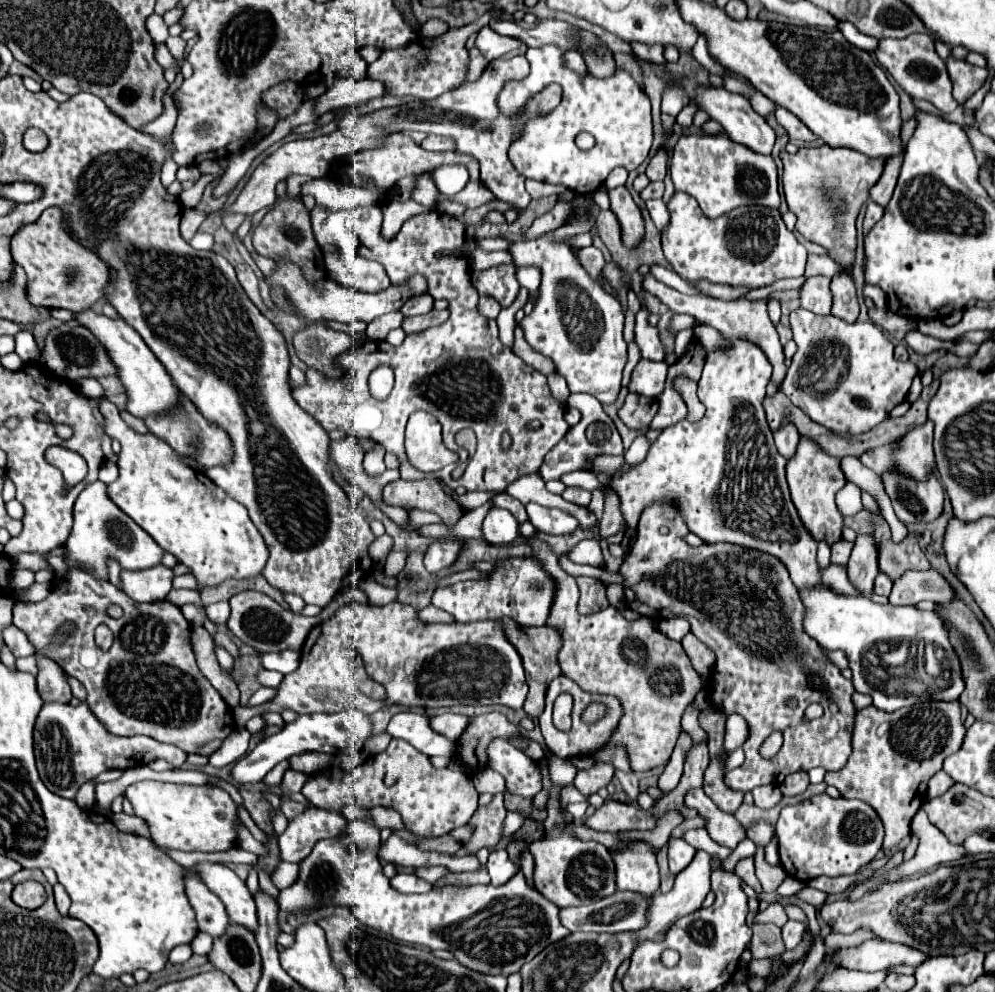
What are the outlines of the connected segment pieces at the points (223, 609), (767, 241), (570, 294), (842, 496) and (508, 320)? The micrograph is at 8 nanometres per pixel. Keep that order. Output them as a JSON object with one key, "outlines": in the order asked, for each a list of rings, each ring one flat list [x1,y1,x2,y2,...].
{"outlines":[[[226,601,206,605,206,615,214,623,226,623,228,621,228,615,230,615,230,605]],[[676,191,672,199,668,201,668,213,670,221,666,225,666,231,662,233,662,247,664,255,670,261,672,269,690,283,696,281,710,281,710,283,720,283,720,285,730,285,730,287,748,287,748,289,760,289,766,287,778,279,784,277,802,277,804,275,804,265,806,265,806,247,798,243,792,231,786,229,782,215,778,209,768,209,762,205,744,205,736,207,730,213,718,217,718,219,708,219,694,197]],[[574,197,566,203,572,207,572,217,554,231,536,239,528,239,524,233,500,235,510,243,508,253,518,267,534,265,542,271,540,295,532,313,524,317,520,325,532,349,556,363,556,371,566,379,570,393,588,393,598,397,600,403,614,403,620,391,622,371,628,361,628,345,622,337,624,311,620,303,586,273,566,245,572,235,586,233,594,227,596,217,592,201,586,197]],[[846,483,846,487,836,495,836,505,840,509,842,515,856,515,858,511,862,511,862,501,860,501,860,487]],[[520,289,520,297,516,297,511,306,502,308,496,319,499,328,499,339,503,345,509,348,512,348,514,342,514,329,517,325,515,314,524,307,526,299,528,299,528,291]]]}

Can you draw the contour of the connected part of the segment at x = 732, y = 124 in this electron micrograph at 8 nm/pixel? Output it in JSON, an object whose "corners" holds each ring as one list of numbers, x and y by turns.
{"corners":[[700,87,696,105,700,109,704,109,712,119,716,119,726,129,726,133,730,135,732,141,738,141,740,145,744,145,744,147,752,149,754,153,760,153,760,155,770,155,772,153,772,143,776,141,774,129,768,125,768,121,762,115,758,115,750,107,750,103,742,95,730,93,730,91,720,89,720,87,708,87,708,89]]}

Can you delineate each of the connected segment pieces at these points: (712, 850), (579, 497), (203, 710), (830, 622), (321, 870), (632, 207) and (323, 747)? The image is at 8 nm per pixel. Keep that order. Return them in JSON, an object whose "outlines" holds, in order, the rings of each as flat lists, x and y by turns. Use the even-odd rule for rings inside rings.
{"outlines":[[[688,829,688,831,684,831,682,839,688,845,692,845,694,849,702,849,702,851,718,857,718,859,724,859,726,855,730,855,730,849,726,849,726,847,718,845,716,841,712,841,710,835,706,833,706,829]],[[566,487,564,493,562,493,562,497,564,497,566,501,576,503,576,505,589,505,591,501,590,491,580,489,580,487]],[[18,553,10,555,12,569,48,569,54,573,52,591,40,603,18,603,14,607,14,625,28,635,28,641,34,645,36,653,42,653,56,661,66,673,76,677,86,687,86,705,96,715,96,719,106,727,108,733,118,737,132,737,132,735,148,735,160,743,170,743,186,753,200,753,212,755,222,741,232,733,234,719,232,711,220,697,220,693,208,683,208,679,200,673,194,651,190,645,190,623,184,619,180,607,172,605,170,601,156,601,156,603,136,603,130,601,118,587,110,581,102,581,84,573,82,569,68,569,64,577,58,577,54,567,44,559,40,553],[108,605,120,605,124,615,120,619,110,619,104,611],[64,623,72,623,74,631,66,639,56,639,60,627],[106,623,114,633,114,645,108,651,102,651,94,643,94,629]],[[814,585,814,587,802,587,798,589,800,601,804,605,804,631,818,641,818,645,822,645,822,649,832,651,832,649,840,649,846,653,848,661,850,661,850,669,854,673,854,687,860,693,868,693,874,699,874,705,878,709,884,711,896,711,900,707,912,705,912,695,908,697,890,697,886,691,870,685,866,681,866,675,862,673,862,655,876,645,878,641,896,641,896,639,930,641,938,647,942,647,946,651,946,655,956,659,956,653,948,641,948,633,942,625,942,619,934,613,934,611,920,611,916,607,892,607,892,605,878,605,872,603,866,597,860,595,840,595,834,593,830,587,826,585]],[[356,819,348,823,348,833,346,837,340,839,322,839,314,845,310,857,306,857,300,863,300,877,298,881,282,889,278,895,278,905,284,911,300,911,308,907,320,907,324,905,348,905,354,913,358,909,358,921,380,929,388,935,392,935,398,941,406,943,418,943,430,949,448,949,456,955,456,959,466,965,468,969,488,973,488,975,512,975,520,971,520,967,528,961,532,961,544,947,550,943,556,943,570,935,566,927,562,927,560,917,558,917,558,907,542,897,542,893,530,889,526,885,526,879,522,877,522,871,516,873,506,885,494,887,494,885,472,885,472,887,442,887,442,889,432,889,430,893,424,895,404,895,396,889,392,889,390,880,383,873,383,866,377,857,377,851,380,844,380,829,374,825,372,819],[355,845,358,852,350,853,348,847]],[[616,187,610,193,610,211,620,223,622,245,626,249,636,249,644,239,644,217,638,205,632,201,626,187]],[[348,709,342,713,310,713,310,715,300,715,296,721,286,723,286,727,270,737,266,737,262,743,254,747,244,759,240,759,234,765,234,779,244,785,244,783,258,783,264,779,264,775,278,765,284,759,290,759,292,755,300,753,360,753,364,747,364,741,374,735,372,731,372,719,368,713,362,713,360,709]]]}

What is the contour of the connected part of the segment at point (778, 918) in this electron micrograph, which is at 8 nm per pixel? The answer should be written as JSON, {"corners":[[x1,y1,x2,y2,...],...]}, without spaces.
{"corners":[[772,903,768,909,764,909,764,911,758,913,756,921,758,921,758,923,774,923,774,925,782,927,782,925,788,921,788,915,786,915,786,911,784,911,780,905,774,905,774,903]]}

